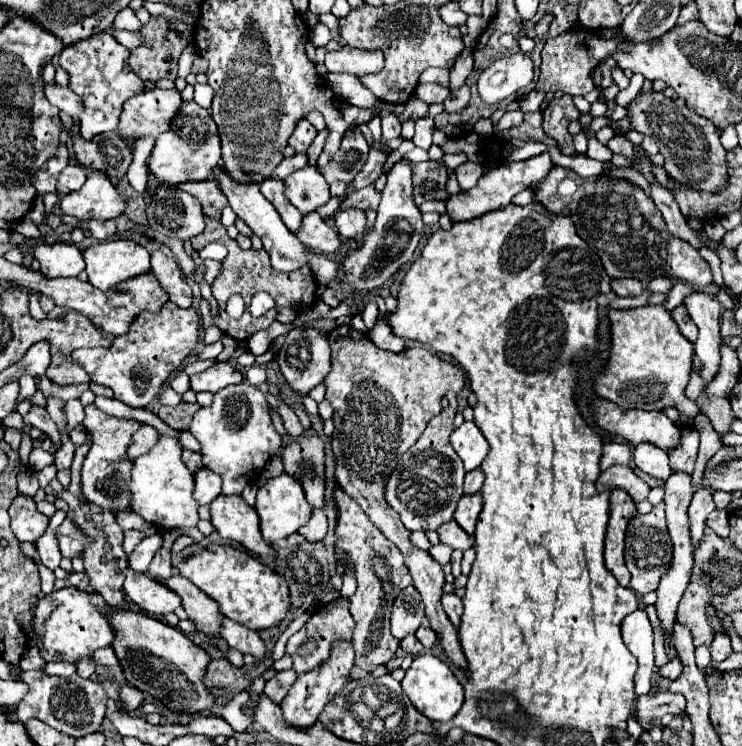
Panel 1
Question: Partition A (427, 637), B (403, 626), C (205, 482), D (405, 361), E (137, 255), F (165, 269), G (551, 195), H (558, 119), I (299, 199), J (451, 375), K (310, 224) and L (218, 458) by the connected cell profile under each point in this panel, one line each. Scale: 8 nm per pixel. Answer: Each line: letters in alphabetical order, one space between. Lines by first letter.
A
B
C
D J
E
F
G
H
I
K
L

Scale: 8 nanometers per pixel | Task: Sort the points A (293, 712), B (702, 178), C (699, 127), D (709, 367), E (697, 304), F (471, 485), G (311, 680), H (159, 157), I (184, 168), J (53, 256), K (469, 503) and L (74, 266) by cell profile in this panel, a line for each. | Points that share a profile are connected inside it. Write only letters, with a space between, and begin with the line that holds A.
A G
B C
D E
F
H I
J L
K

